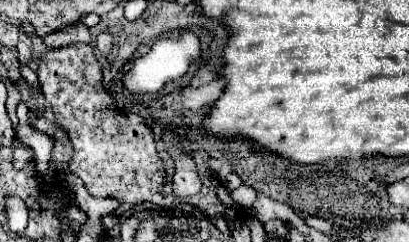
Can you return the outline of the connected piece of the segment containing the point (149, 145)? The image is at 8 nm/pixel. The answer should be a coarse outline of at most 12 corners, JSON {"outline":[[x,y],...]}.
{"outline":[[87,43],[37,59],[95,197],[157,203],[151,127],[123,115]]}

